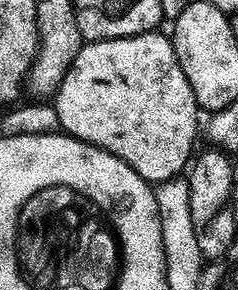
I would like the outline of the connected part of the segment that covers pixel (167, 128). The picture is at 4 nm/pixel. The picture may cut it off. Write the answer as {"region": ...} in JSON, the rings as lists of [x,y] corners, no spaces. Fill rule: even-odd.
{"region":[[[156,30],[143,32],[140,36],[122,36],[119,40],[92,40],[84,43],[77,54],[77,58],[73,58],[65,78],[59,84],[59,89],[53,93],[53,103],[59,119],[59,127],[66,135],[75,136],[86,144],[92,144],[111,152],[117,158],[121,158],[130,168],[137,170],[137,174],[141,174],[141,178],[152,186],[158,186],[165,180],[172,180],[174,176],[180,175],[188,167],[189,161],[196,151],[195,135],[199,132],[199,116],[201,117],[201,109],[196,104],[193,90],[189,86],[189,78],[185,78],[185,74],[177,62],[177,54],[171,45],[171,37],[164,33],[162,36],[161,33],[162,31]]]}

